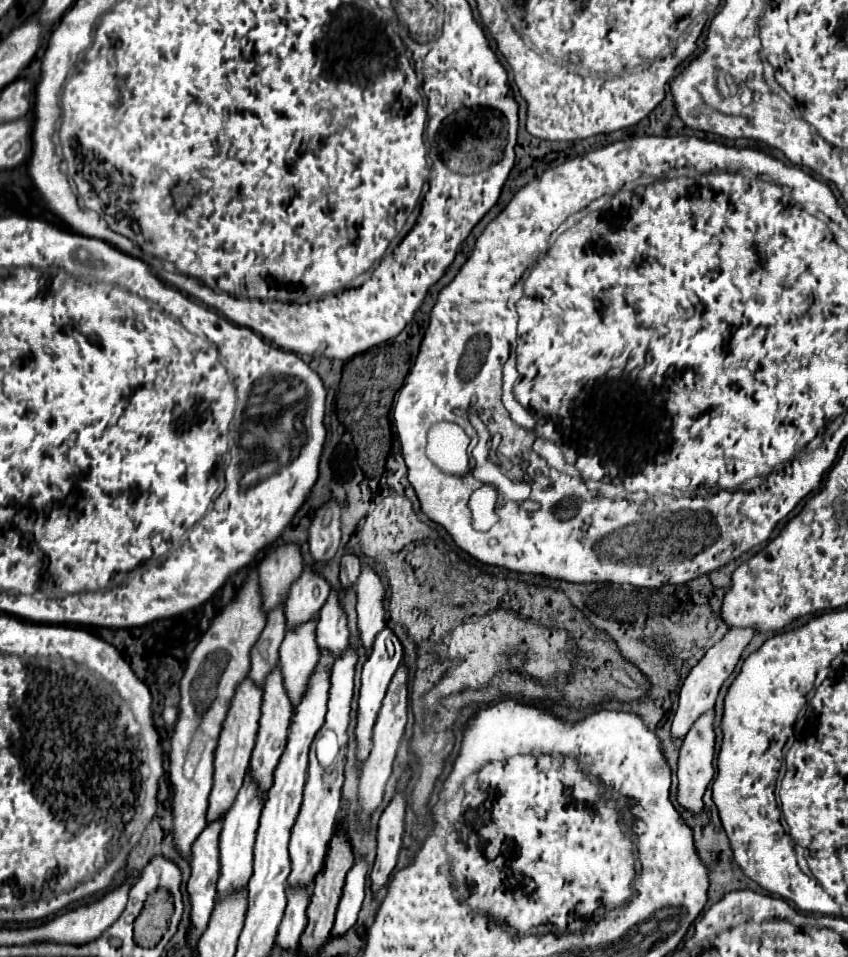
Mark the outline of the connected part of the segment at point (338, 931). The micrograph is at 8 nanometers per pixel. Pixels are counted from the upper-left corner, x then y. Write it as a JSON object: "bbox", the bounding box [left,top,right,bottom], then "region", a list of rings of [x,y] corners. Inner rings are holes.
{"bbox":[333,858,367,936],"region":[[[355,858],[353,868],[347,872],[343,896],[341,896],[335,926],[333,926],[333,936],[343,936],[355,926],[365,898],[365,874],[367,874],[365,862],[361,858]]]}

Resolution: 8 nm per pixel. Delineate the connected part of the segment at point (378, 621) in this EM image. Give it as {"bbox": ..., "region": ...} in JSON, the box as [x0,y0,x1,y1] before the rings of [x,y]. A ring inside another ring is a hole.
{"bbox":[357,566,385,656],"region":[[[363,566],[357,580],[357,630],[359,640],[369,656],[373,640],[381,628],[385,628],[385,610],[383,610],[383,584],[373,568]]]}

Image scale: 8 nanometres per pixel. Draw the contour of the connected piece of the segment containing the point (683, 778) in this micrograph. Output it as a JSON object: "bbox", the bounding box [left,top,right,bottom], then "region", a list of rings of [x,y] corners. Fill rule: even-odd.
{"bbox":[677,710,715,814],"region":[[[713,710],[703,714],[689,734],[683,740],[681,754],[679,754],[679,768],[677,768],[677,802],[689,810],[691,814],[701,814],[703,812],[703,794],[707,784],[711,782],[715,770],[713,770],[713,750],[715,746],[715,732],[713,732]]]}

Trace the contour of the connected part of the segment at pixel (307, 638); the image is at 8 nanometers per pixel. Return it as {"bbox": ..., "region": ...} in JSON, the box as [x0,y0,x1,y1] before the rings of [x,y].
{"bbox":[281,622,319,710],"region":[[[307,622],[297,630],[287,630],[285,640],[281,644],[281,676],[291,700],[293,710],[297,702],[303,700],[303,692],[309,686],[309,676],[319,660],[319,648],[315,642],[317,622]]]}

